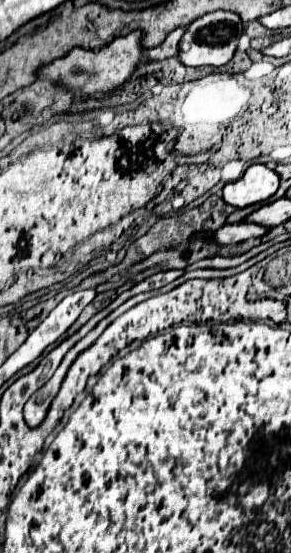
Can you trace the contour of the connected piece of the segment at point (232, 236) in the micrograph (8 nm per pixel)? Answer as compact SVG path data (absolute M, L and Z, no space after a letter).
M242 221L242 223L236 223L236 225L220 227L214 233L214 241L220 243L220 245L230 245L230 243L240 243L240 241L246 241L246 239L252 239L252 237L262 237L268 231L270 231L268 227L260 227L256 223Z

